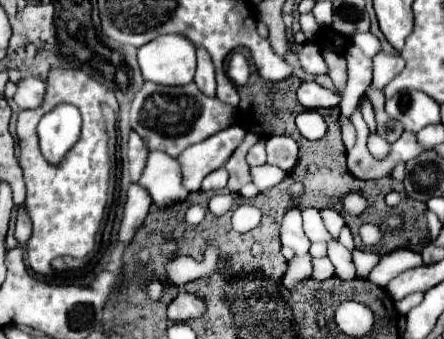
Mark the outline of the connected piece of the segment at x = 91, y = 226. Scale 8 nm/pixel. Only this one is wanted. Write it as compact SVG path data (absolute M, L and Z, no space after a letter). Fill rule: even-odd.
M80 69L50 71L44 105L34 111L20 111L18 115L18 125L16 125L18 147L20 147L18 165L24 171L24 181L26 181L24 209L32 221L32 235L26 241L26 255L28 255L30 269L38 275L46 275L47 279L54 276L50 265L54 257L72 255L78 259L88 259L94 255L96 233L102 225L106 207L111 201L109 181L112 180L111 174L116 162L113 153L106 145L108 137L104 127L104 116L115 116L115 113L118 115L119 105L114 91L110 91L105 85L100 87L98 85L100 83L96 83L94 77L86 75ZM60 103L70 103L80 109L82 135L58 165L50 165L40 153L36 127L38 127L38 119L42 119L44 113L52 111Z

